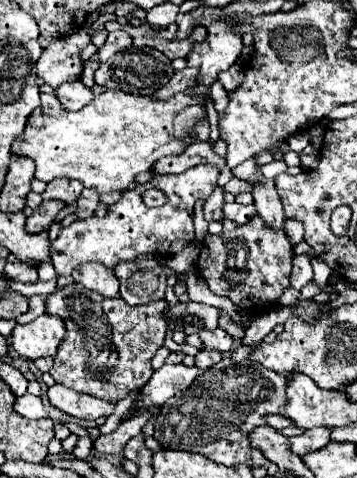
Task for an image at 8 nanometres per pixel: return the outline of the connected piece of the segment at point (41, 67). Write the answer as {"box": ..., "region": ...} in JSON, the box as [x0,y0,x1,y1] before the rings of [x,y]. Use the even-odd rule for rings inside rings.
{"box":[36,28,90,88],"region":[[[78,28],[70,36],[62,36],[58,40],[52,40],[38,58],[36,64],[36,76],[42,78],[52,88],[58,88],[58,84],[80,80],[82,76],[82,60],[78,54],[90,44],[90,36]]]}

